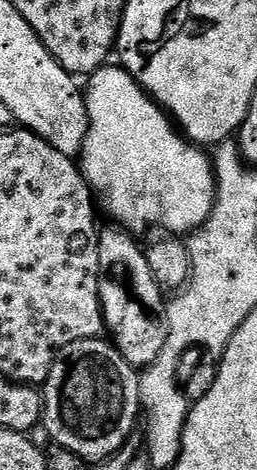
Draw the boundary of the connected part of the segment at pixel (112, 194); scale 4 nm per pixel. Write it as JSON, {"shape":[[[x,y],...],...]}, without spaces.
{"shape":[[[104,65],[94,71],[85,83],[87,136],[81,152],[83,179],[94,198],[112,215],[114,222],[128,233],[140,233],[150,227],[164,227],[164,232],[187,237],[206,223],[215,208],[215,168],[206,150],[200,149],[177,130],[169,118],[143,86],[122,66]]]}

